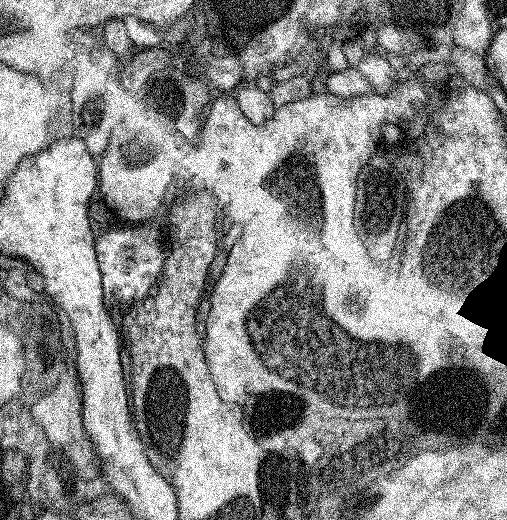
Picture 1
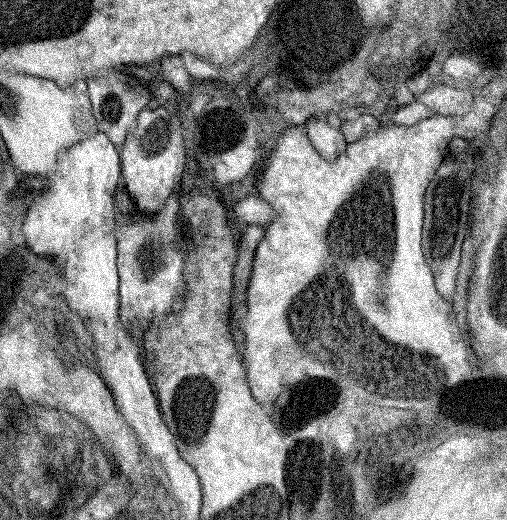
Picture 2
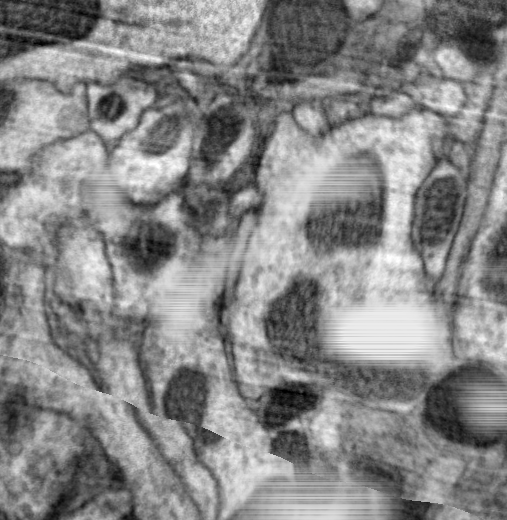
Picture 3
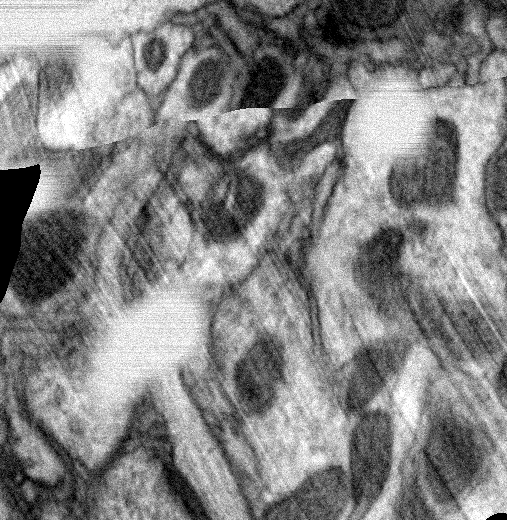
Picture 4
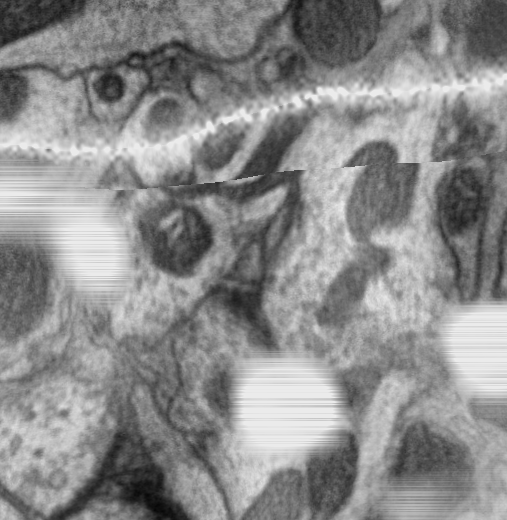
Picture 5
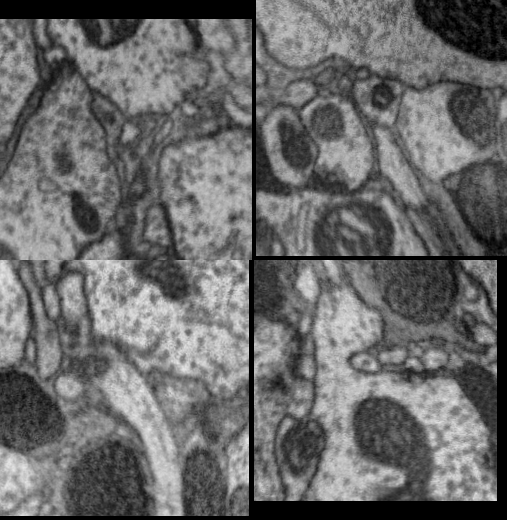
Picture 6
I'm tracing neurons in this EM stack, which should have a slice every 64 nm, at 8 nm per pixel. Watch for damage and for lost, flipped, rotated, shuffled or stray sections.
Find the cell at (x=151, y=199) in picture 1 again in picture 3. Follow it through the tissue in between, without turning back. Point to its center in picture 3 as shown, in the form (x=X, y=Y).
(x=152, y=161)

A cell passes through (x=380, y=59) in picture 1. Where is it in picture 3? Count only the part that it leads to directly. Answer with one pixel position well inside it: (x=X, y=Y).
(x=445, y=98)

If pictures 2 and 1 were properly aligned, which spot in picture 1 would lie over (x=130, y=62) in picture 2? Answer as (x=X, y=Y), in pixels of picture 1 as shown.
(x=74, y=29)

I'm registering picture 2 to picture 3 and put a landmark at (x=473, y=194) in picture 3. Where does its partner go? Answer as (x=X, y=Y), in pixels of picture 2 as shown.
(x=477, y=189)

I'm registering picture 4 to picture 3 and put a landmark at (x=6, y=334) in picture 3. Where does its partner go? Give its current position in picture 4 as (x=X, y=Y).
(x=80, y=290)

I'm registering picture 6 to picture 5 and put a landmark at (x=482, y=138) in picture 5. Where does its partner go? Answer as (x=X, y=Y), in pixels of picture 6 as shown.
(x=264, y=392)

